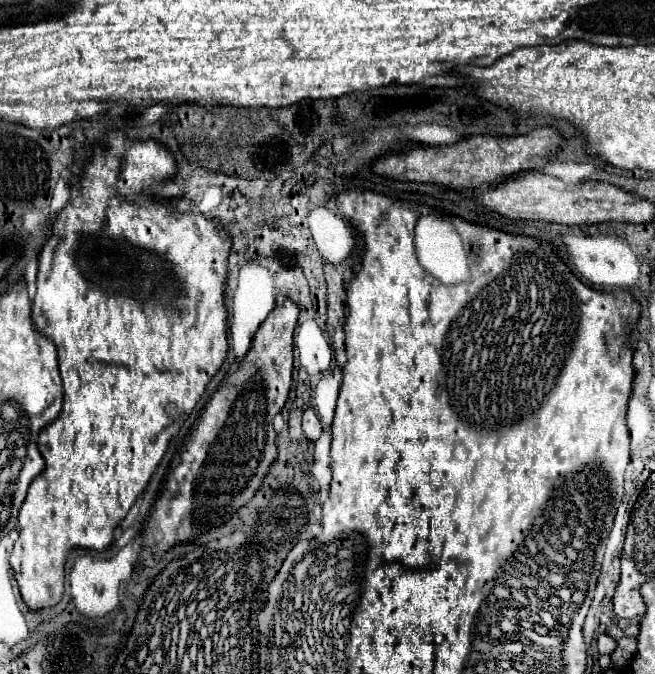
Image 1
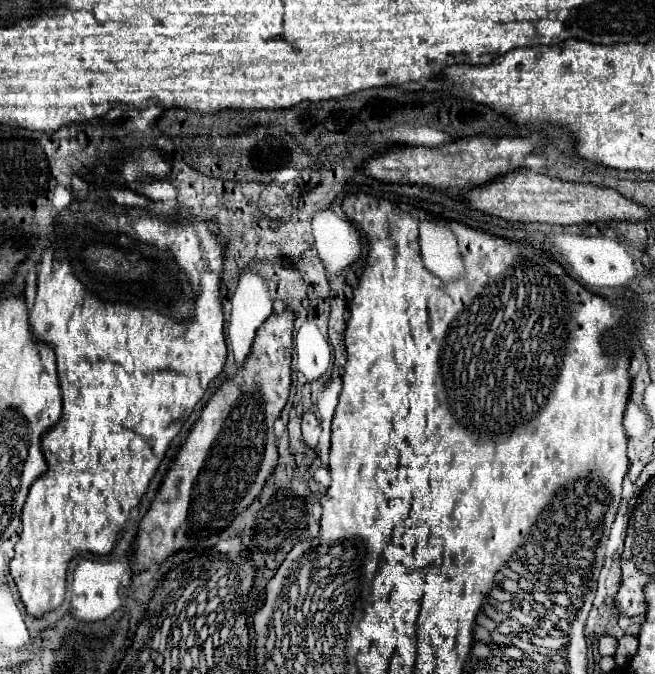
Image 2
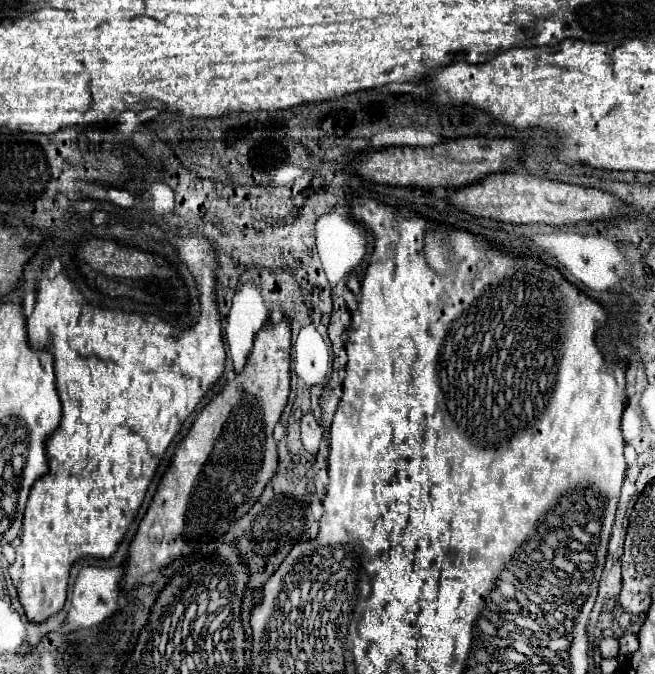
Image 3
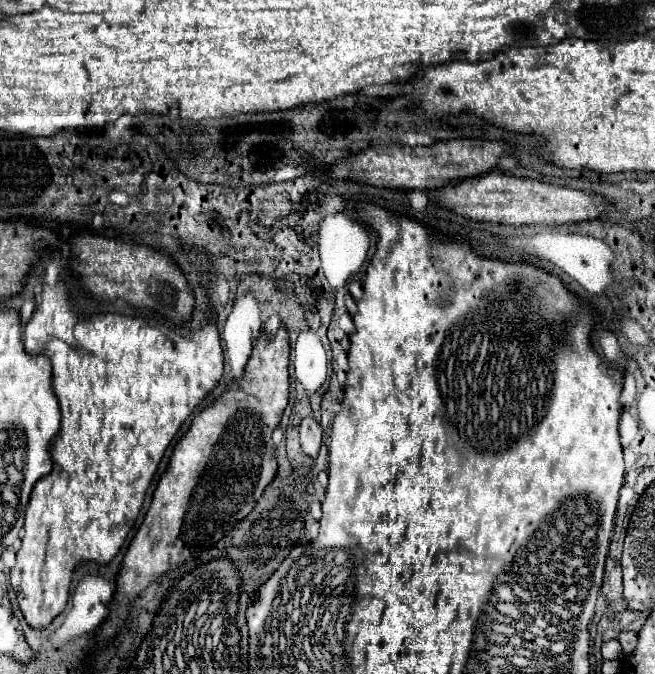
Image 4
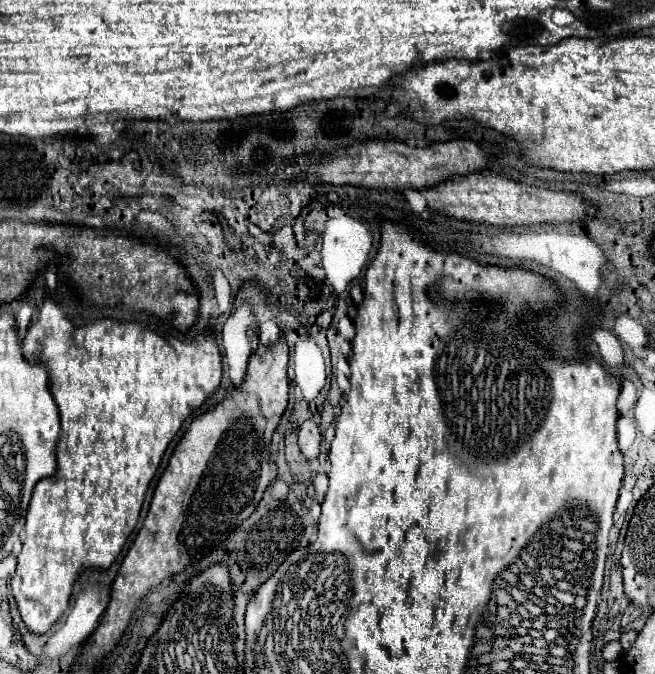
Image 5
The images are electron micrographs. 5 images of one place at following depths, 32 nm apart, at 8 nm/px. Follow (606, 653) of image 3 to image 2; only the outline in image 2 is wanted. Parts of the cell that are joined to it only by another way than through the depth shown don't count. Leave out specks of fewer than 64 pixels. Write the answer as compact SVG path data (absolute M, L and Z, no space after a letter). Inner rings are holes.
M602 636L600 638L600 654L602 656L614 656L618 648L618 640L610 638L610 636Z

